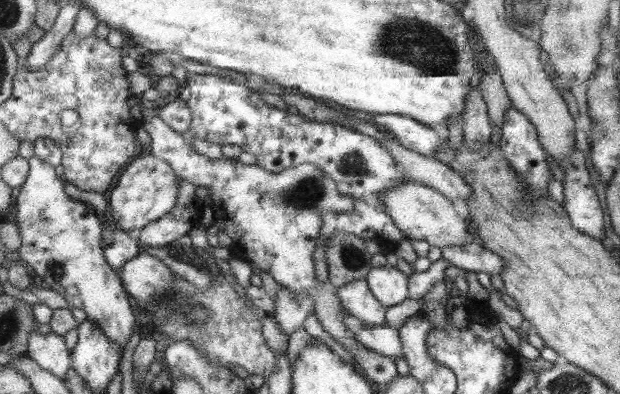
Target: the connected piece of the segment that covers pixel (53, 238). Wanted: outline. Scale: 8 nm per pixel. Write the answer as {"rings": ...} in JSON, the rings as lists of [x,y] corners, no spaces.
{"rings":[[[33,156],[29,161],[31,171],[22,193],[17,198],[17,220],[22,225],[24,237],[24,246],[17,253],[17,257],[33,266],[38,274],[38,280],[43,285],[62,294],[76,308],[82,308],[86,318],[96,322],[113,342],[122,346],[123,350],[135,330],[134,313],[137,310],[132,310],[127,290],[124,290],[125,286],[118,278],[118,272],[110,266],[105,254],[102,254],[104,248],[102,222],[96,214],[88,210],[86,203],[68,196],[65,177],[58,176],[56,166],[38,156]]]}

